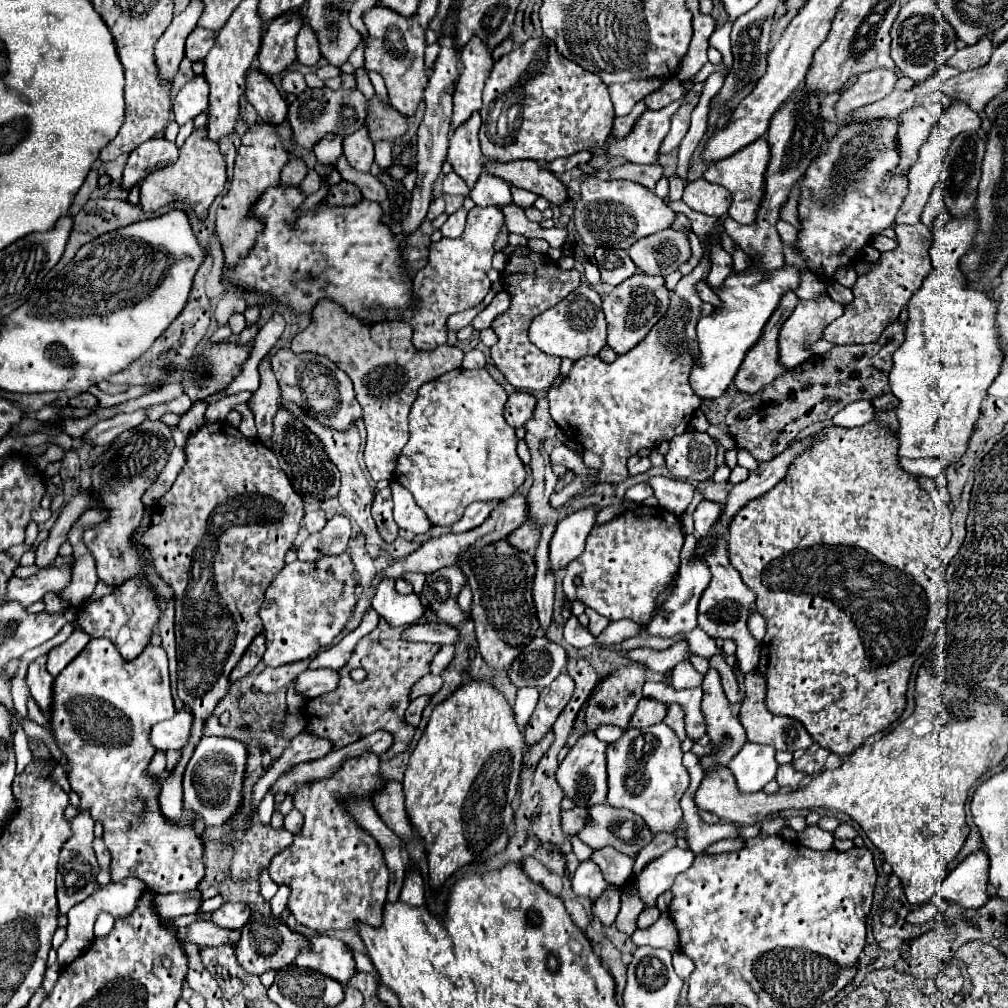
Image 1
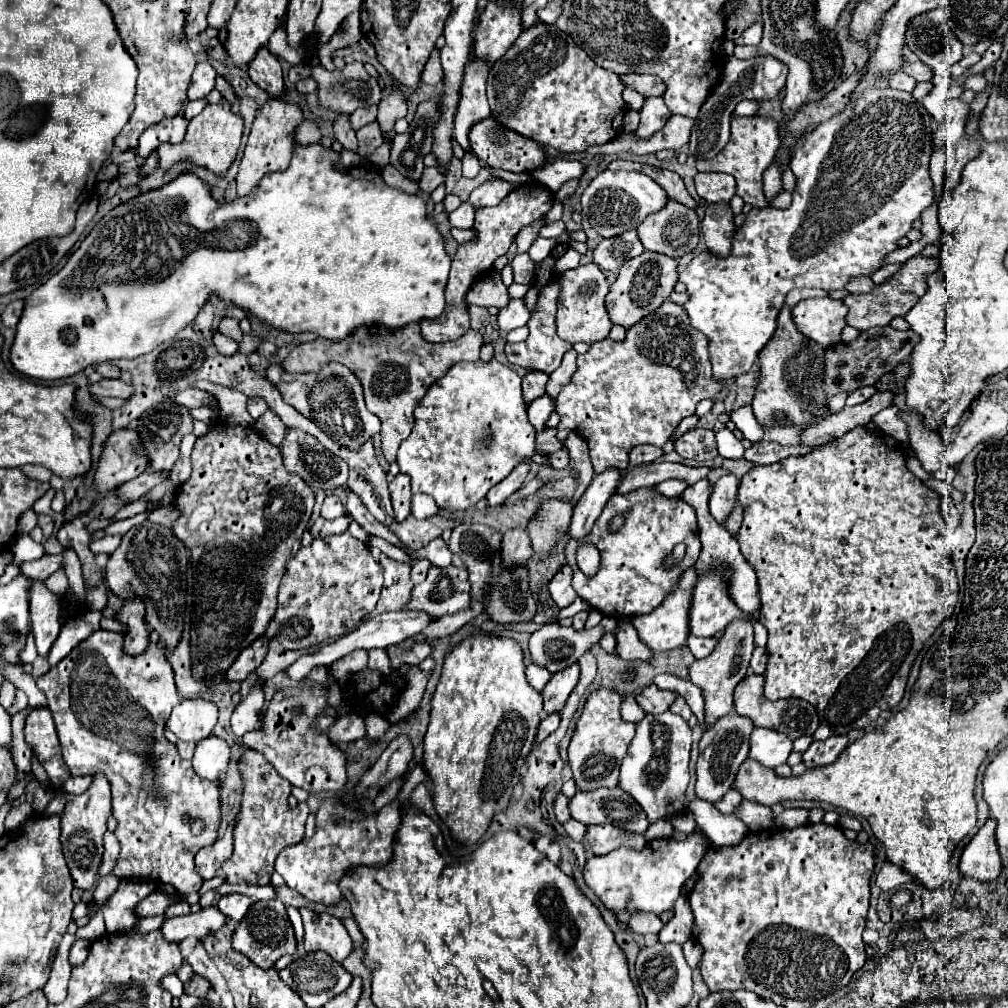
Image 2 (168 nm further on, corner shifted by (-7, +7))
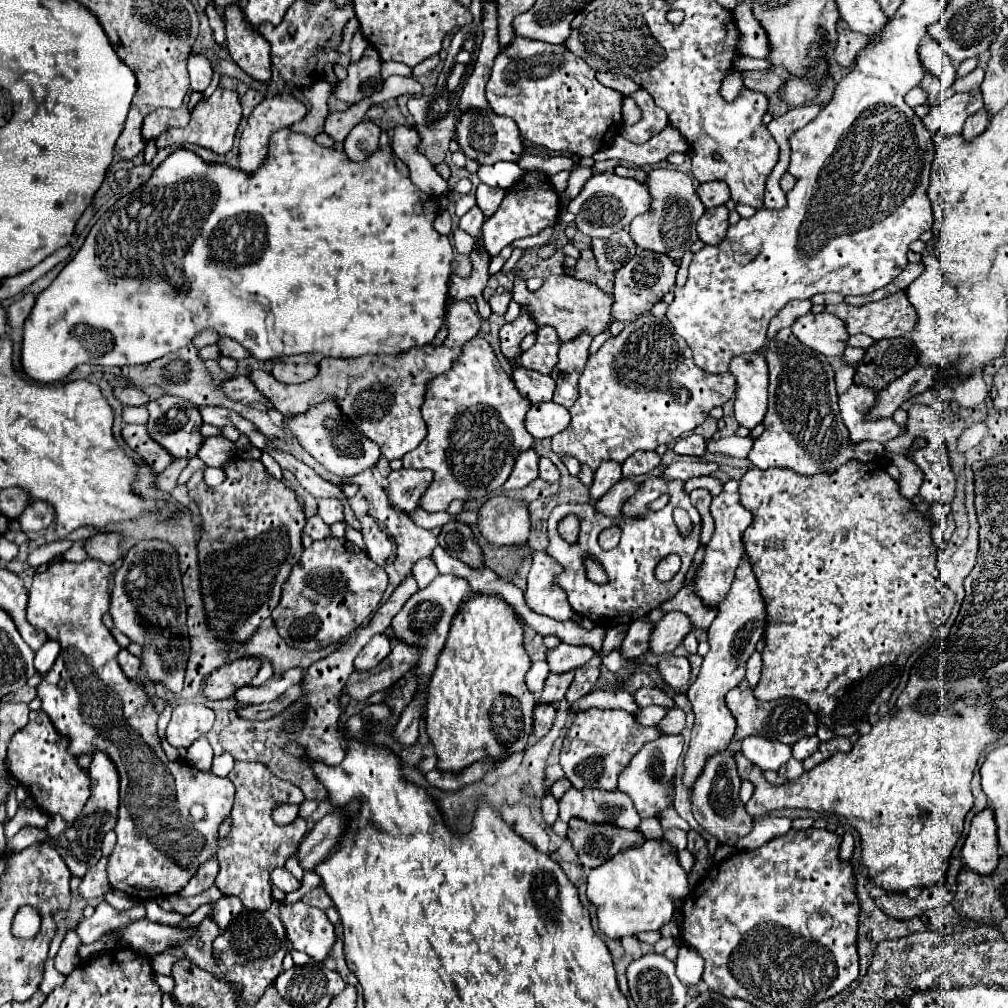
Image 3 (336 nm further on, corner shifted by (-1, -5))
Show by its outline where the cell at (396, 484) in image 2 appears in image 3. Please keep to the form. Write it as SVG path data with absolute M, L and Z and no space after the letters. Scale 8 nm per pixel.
M400 469L388 475L388 501L396 511L412 513L418 507L420 493L428 487L432 473L414 471L414 469Z

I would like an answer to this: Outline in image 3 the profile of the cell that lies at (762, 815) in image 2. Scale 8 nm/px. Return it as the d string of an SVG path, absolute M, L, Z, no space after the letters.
M728 747L720 753L714 753L712 757L708 757L702 773L698 775L696 783L692 785L692 795L690 795L694 819L700 823L702 829L706 829L710 835L714 835L720 843L736 843L738 839L748 835L752 829L752 817L746 813L744 805L738 799L742 779L738 775L734 755L736 755L736 751Z

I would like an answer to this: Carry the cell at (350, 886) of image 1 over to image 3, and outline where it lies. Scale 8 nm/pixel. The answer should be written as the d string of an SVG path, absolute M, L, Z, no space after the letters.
M276 867L272 873L270 873L270 879L272 879L272 883L278 887L278 889L282 889L284 893L292 893L292 891L296 891L296 889L300 889L302 887L302 881L298 881L290 871L286 871L284 867Z

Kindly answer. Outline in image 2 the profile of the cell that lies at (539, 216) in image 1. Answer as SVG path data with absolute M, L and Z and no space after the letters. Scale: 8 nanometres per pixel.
M555 198L552 207L543 218L545 223L544 225L548 225L552 222L560 220L562 218L563 212L564 212L563 204Z

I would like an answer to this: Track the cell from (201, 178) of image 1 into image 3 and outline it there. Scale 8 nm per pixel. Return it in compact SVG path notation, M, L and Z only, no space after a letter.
M216 89L210 99L200 101L192 109L192 119L190 119L188 127L172 129L172 131L160 135L156 139L156 147L164 149L164 147L190 147L190 145L198 145L198 147L204 147L204 149L214 151L218 155L226 155L232 149L240 117L242 117L242 107L240 107L240 101L238 101L238 93Z

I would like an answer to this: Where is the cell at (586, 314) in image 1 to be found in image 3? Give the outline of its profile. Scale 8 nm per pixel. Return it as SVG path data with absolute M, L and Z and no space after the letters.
M518 271L514 273L513 299L527 307L534 321L548 321L562 343L574 341L576 337L588 333L592 337L604 333L610 323L610 307L612 307L612 297L606 295L600 287L596 287L590 281L576 279L572 275L550 275L546 283L538 291L527 290L525 279Z

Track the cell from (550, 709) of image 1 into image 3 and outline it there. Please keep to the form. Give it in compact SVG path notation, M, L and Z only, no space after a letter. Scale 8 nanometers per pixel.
M568 671L564 675L550 673L546 679L546 685L544 685L540 703L542 705L558 705L558 701L562 701L562 697L566 695L572 679L574 679L574 671Z

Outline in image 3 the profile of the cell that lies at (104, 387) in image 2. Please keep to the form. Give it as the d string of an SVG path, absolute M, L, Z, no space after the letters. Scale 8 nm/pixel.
M128 385L128 387L116 387L116 389L114 389L114 397L116 397L122 405L134 405L134 407L146 405L146 403L150 401L148 395L144 395L144 391L140 391L140 389L132 387L132 385Z

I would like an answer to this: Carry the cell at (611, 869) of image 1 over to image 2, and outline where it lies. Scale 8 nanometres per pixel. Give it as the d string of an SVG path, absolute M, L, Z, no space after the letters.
M588 825L582 845L586 847L586 851L592 851L592 855L606 855L618 847L628 845L642 849L646 845L646 839L644 835L626 833L624 829L618 829L614 825Z

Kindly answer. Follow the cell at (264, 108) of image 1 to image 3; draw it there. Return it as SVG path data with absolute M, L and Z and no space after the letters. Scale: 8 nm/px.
M232 5L224 13L226 17L226 45L232 59L258 83L268 85L272 79L270 71L270 49L260 33L252 33L238 5Z

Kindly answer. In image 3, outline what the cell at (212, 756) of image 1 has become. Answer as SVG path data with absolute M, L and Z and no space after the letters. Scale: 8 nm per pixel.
M200 737L200 741L194 741L188 747L186 761L192 767L196 767L198 771L208 773L212 769L212 759L214 759L214 751L212 751L212 747L210 747L210 743L206 737Z

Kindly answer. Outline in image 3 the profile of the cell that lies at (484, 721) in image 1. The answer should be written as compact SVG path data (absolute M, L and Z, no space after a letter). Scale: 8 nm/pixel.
M470 595L452 621L448 641L438 655L438 663L428 685L426 731L438 757L436 769L458 775L476 761L490 759L494 763L502 763L510 755L514 743L520 739L524 739L524 743L528 741L534 729L532 715L536 707L536 699L524 683L524 675L530 665L532 663L522 647L522 627L516 619L514 609L496 595Z

